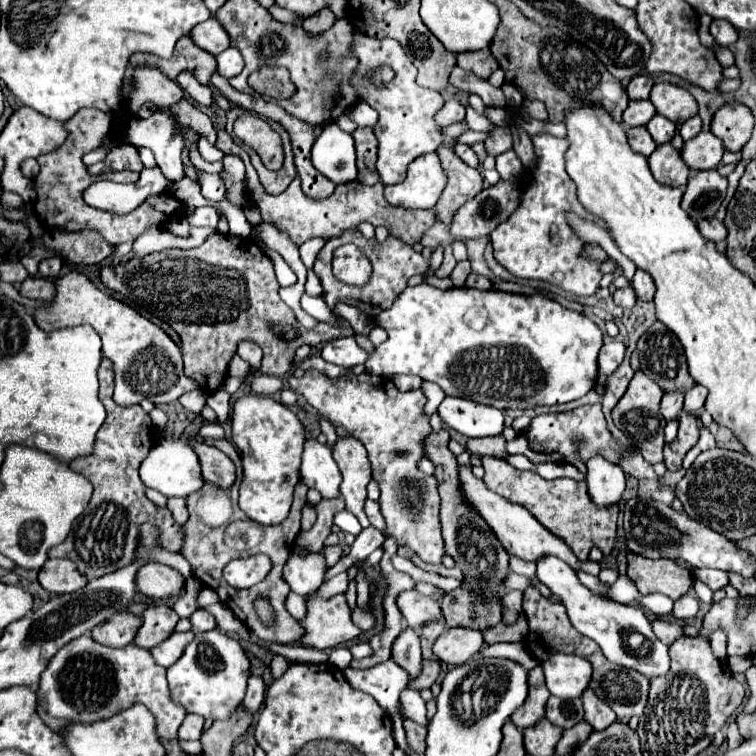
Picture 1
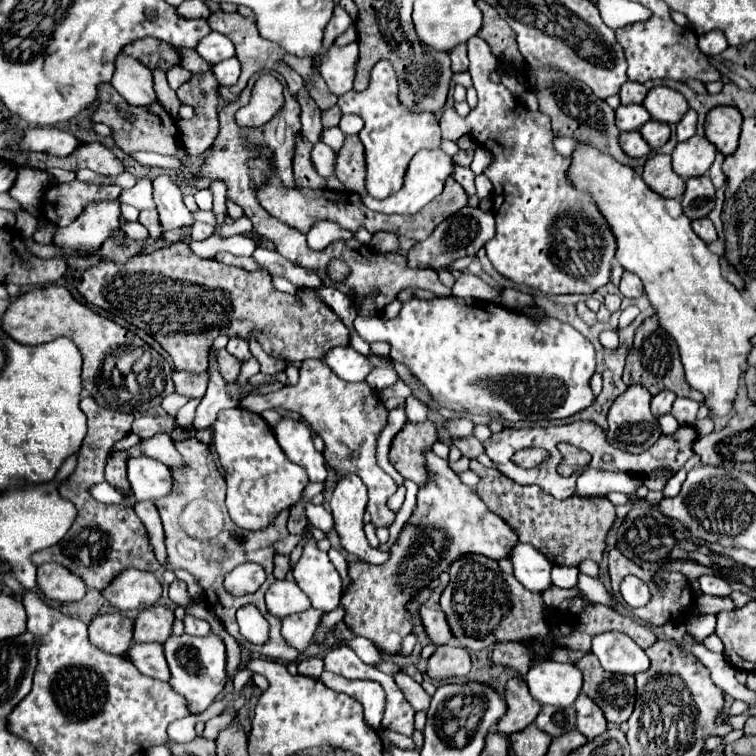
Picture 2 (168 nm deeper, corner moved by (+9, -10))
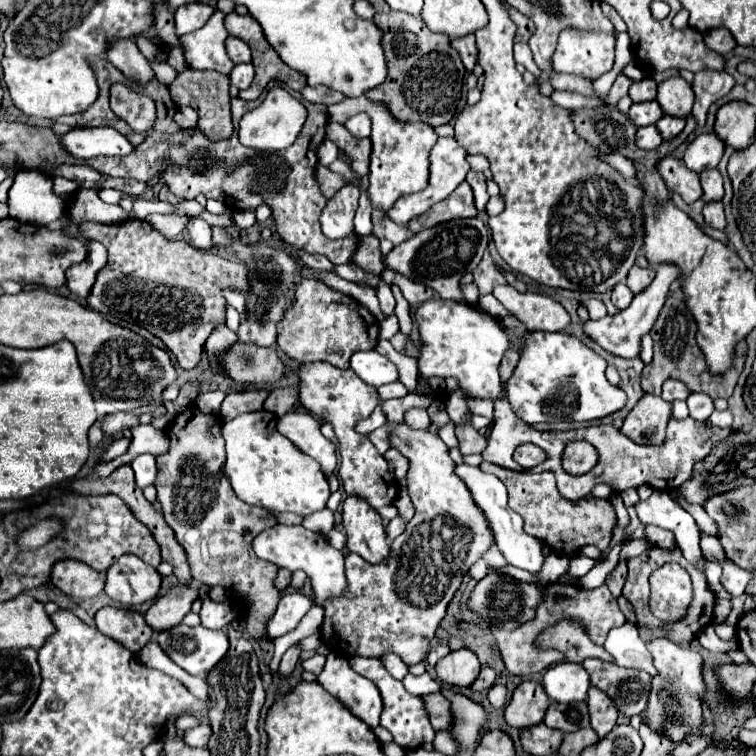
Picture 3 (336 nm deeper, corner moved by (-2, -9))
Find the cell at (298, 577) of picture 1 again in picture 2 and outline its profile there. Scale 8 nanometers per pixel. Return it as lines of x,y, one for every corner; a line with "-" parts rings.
286,578
276,580
268,588
266,604
268,604
268,610
278,618
284,618
284,616
296,614
296,612
304,612
310,608
308,596
298,588
298,584
294,580
286,580

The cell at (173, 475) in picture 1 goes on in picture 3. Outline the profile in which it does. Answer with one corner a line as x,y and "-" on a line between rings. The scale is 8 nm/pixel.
139,455
135,461
131,461
131,467
133,467
133,473
135,473
135,481
141,489
155,483
157,465
155,465
153,455

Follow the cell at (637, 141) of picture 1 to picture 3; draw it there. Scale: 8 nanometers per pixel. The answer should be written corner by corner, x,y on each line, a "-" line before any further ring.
647,125
647,127
637,129
637,147
641,147
641,149
657,149
661,143
663,143
663,139
661,139
655,125

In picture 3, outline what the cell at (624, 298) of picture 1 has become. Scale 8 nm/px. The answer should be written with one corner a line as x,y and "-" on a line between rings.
617,283
617,285
613,287
613,297
611,297
611,301
613,301
619,309
629,307
631,299
633,299
633,293
631,293
631,289
629,289
625,283

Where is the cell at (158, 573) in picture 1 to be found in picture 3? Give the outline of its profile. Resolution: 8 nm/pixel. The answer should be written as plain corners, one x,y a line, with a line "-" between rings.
123,555
107,569
105,593
123,605
141,605
159,593
161,575
137,555

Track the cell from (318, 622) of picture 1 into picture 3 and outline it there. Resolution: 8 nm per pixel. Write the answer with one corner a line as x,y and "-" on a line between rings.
385,655
383,657
383,663
387,667
387,671
395,677
395,679
403,679
407,675
407,665
397,657
397,655

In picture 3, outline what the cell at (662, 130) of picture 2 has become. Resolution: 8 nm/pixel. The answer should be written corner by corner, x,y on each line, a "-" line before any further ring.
665,115
657,123
657,129
665,141
671,141
673,137
677,137
683,131
683,127
685,127
685,119
683,117
671,117
671,115

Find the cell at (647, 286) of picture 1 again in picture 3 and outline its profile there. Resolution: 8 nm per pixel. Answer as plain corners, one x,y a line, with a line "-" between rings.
631,267
629,271
629,277
627,277
627,287
633,291
633,293
639,293
639,291
645,291
649,287
649,283
653,281
655,277
655,269
653,267

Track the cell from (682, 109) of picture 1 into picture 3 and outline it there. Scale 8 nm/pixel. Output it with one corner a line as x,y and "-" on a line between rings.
669,77
659,83
657,101
665,115
687,117
693,107
693,89
683,77

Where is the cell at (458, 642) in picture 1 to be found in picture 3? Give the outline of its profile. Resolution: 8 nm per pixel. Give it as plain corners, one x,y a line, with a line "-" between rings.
459,649
445,655
435,665
439,681
455,687
469,687
475,683
481,671
481,663
471,649

